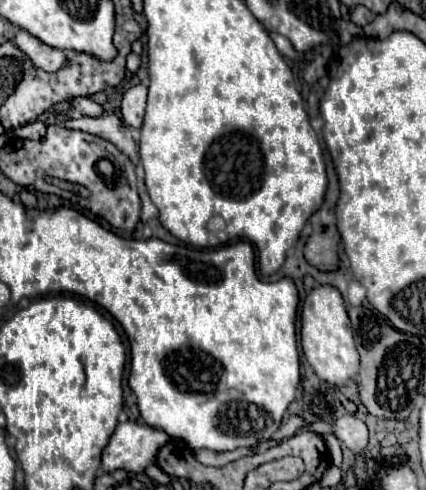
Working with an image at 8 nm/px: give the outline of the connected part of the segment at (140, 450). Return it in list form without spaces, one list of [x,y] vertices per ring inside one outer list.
[[[127,420],[115,428],[109,444],[103,450],[103,472],[115,472],[123,468],[131,474],[141,473],[149,464],[157,462],[157,452],[167,442],[169,436],[163,430]]]

